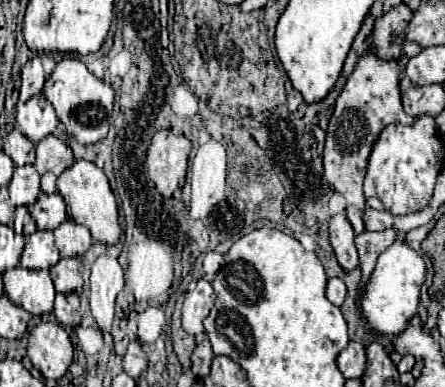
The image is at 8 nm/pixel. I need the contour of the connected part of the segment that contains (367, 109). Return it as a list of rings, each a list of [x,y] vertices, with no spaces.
[[[367,51],[357,59],[355,71],[347,79],[341,95],[337,97],[333,117],[327,127],[327,143],[323,151],[323,167],[329,185],[347,199],[347,219],[351,221],[355,233],[365,231],[363,227],[363,211],[365,211],[365,195],[363,195],[363,179],[367,171],[367,159],[371,149],[383,131],[383,127],[391,123],[413,125],[415,119],[403,111],[401,93],[399,93],[399,77],[401,69],[395,59],[385,61],[379,59],[373,51]]]

